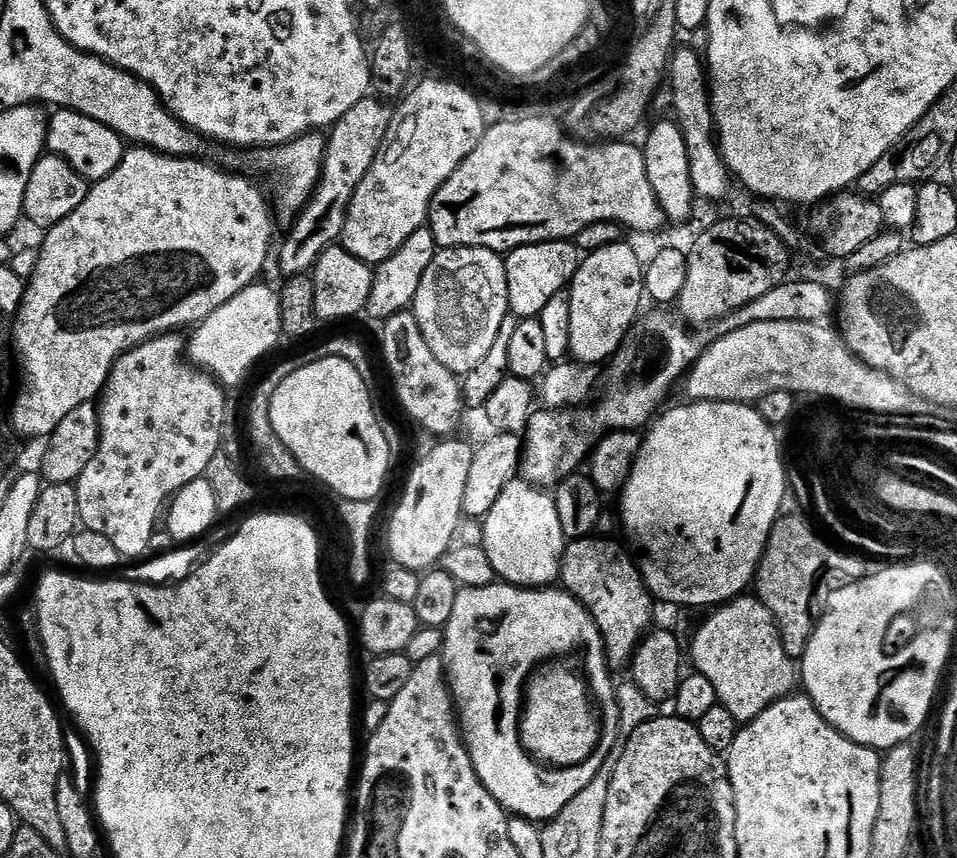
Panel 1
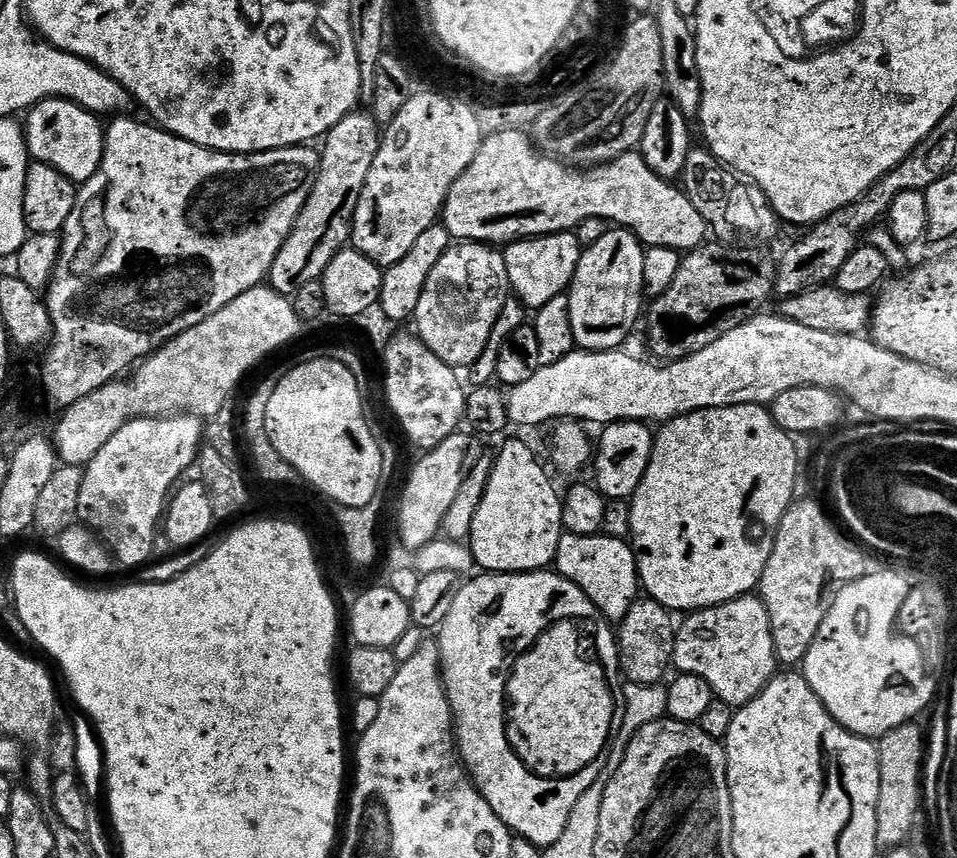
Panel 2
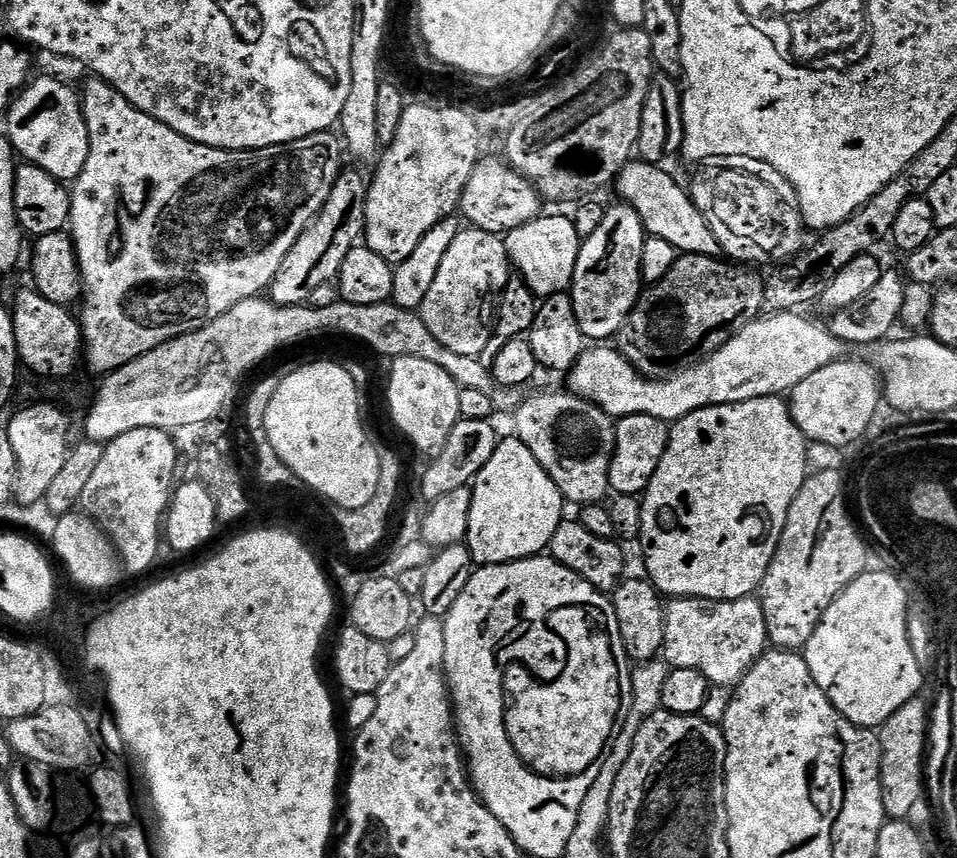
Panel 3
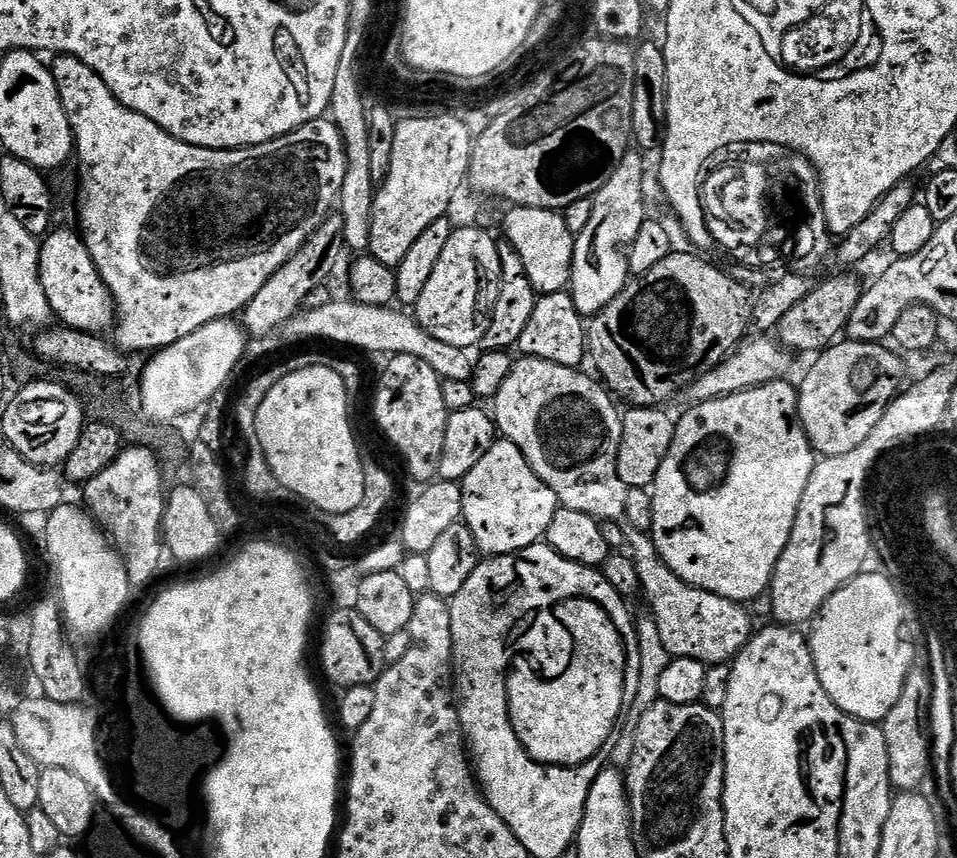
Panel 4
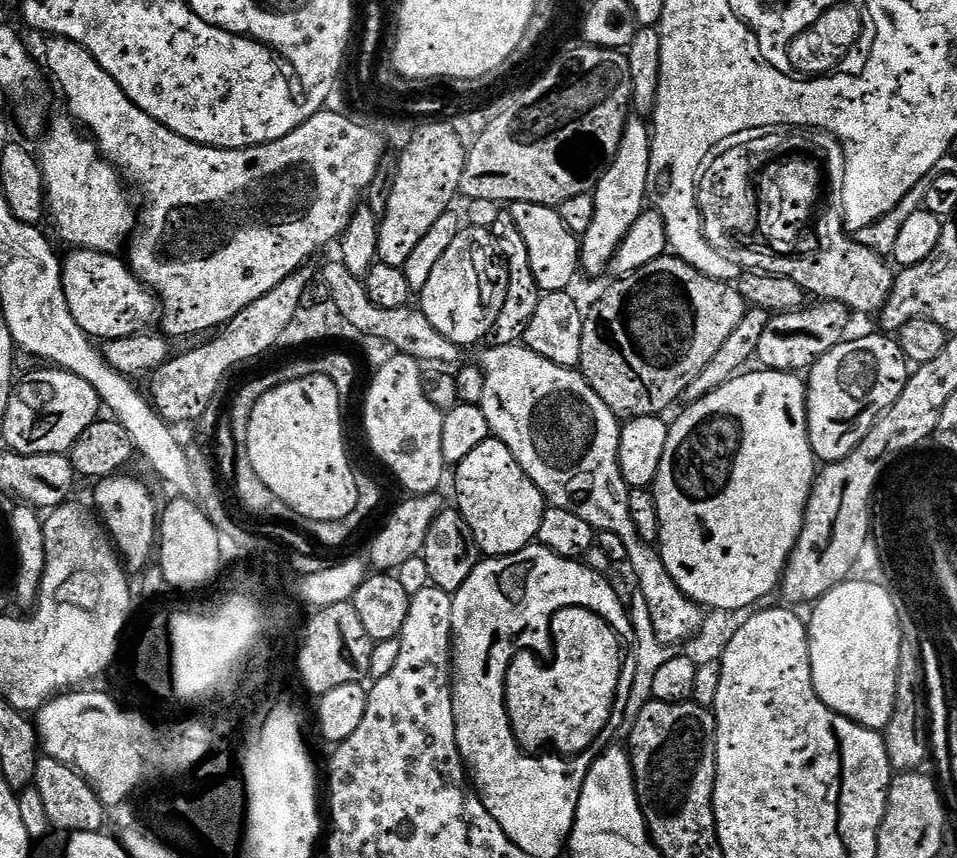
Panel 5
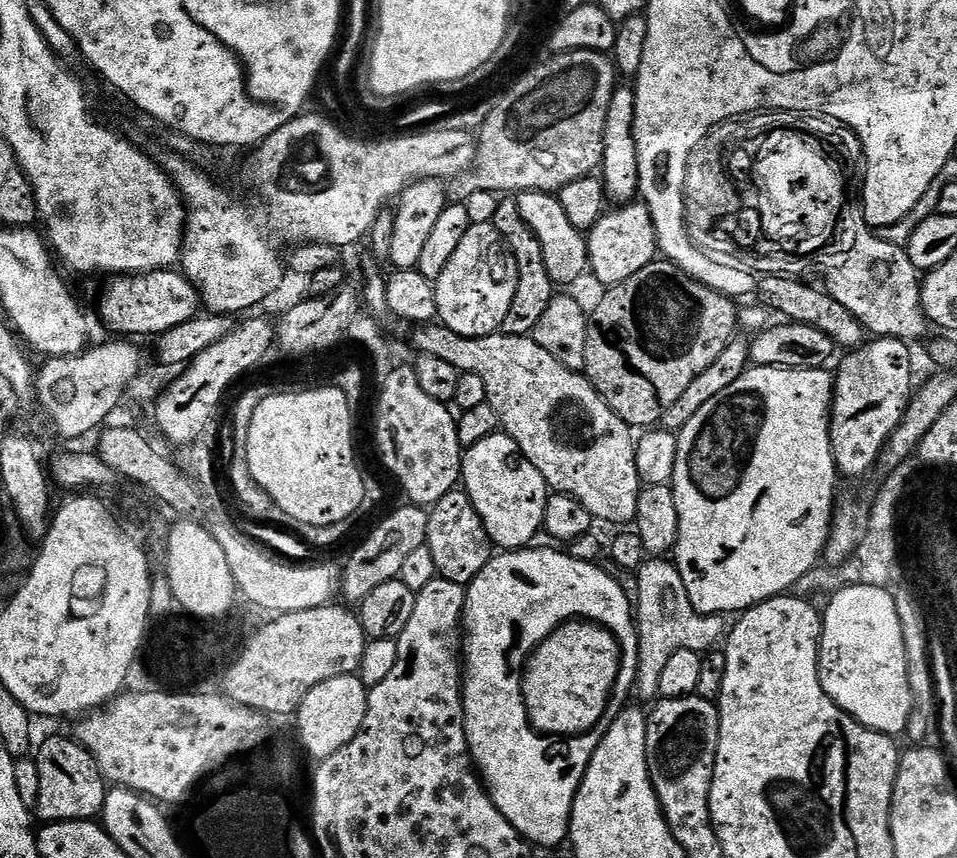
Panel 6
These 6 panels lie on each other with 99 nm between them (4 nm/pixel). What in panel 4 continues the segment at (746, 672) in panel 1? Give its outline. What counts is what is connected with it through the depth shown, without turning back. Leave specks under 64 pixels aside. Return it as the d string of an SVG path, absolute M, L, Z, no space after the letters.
M625 525L624 538L638 574L641 591L646 594L651 615L658 626L662 646L673 659L692 657L711 666L735 660L754 634L752 620L743 603L690 587L664 562L649 533Z

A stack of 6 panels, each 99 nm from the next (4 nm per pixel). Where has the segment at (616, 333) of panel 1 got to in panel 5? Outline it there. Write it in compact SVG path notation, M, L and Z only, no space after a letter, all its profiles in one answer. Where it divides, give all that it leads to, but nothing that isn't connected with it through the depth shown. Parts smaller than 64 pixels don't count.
M640 118L629 119L624 125L624 133L616 157L608 165L594 189L592 196L594 220L590 222L590 230L586 230L580 245L580 266L583 275L600 276L603 272L609 271L618 246L624 241L634 222L638 222L638 218L646 210L649 143L649 125Z

